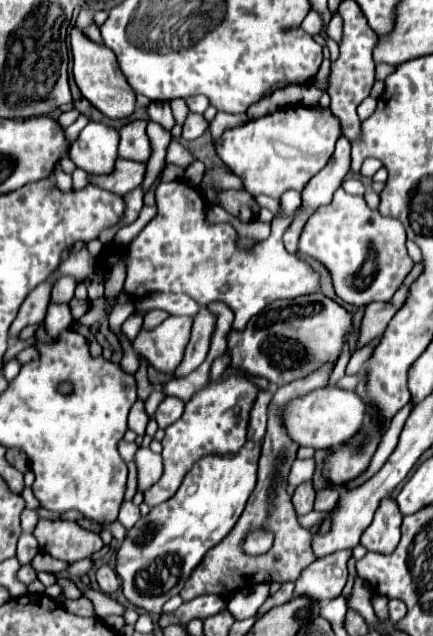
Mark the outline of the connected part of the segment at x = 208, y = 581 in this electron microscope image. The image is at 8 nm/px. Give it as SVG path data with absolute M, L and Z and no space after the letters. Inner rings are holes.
M323 369L323 373L313 373L311 377L305 377L303 381L293 381L291 385L279 387L275 391L273 401L267 411L267 433L263 439L263 449L261 449L261 459L259 459L257 487L251 493L245 511L241 513L237 525L227 535L227 539L223 539L221 545L211 549L211 553L207 553L207 557L201 561L201 565L195 569L195 573L191 573L191 577L187 579L187 585L179 593L183 601L191 601L197 595L209 595L209 593L229 599L233 593L251 589L257 583L295 581L301 575L301 571L315 561L315 555L311 551L311 533L299 525L297 515L291 505L291 495L287 493L287 479L289 479L291 465L297 459L299 445L297 445L297 441L293 441L287 435L287 429L283 425L283 411L293 399L305 397L307 393L311 393L319 387L325 387L329 373L331 373L331 369ZM257 529L265 529L265 531L273 533L275 541L267 553L249 555L249 553L245 553L243 543L245 543L247 535Z

